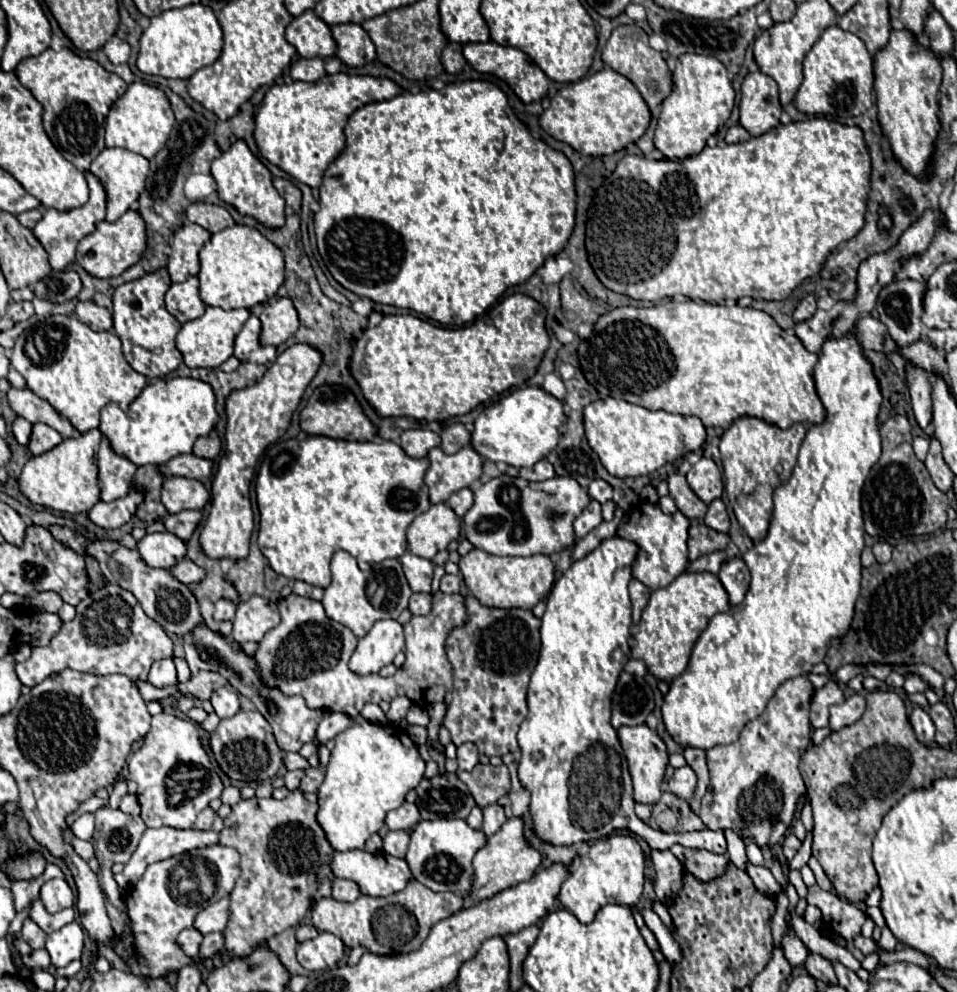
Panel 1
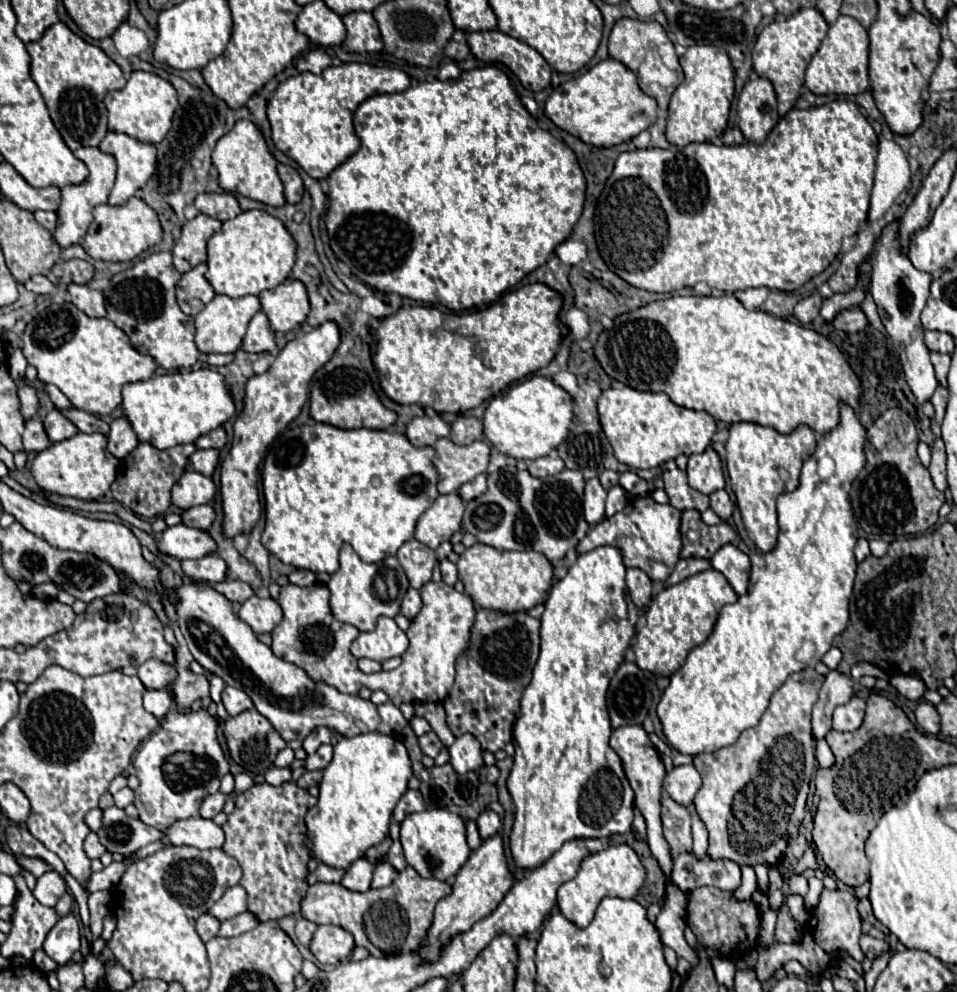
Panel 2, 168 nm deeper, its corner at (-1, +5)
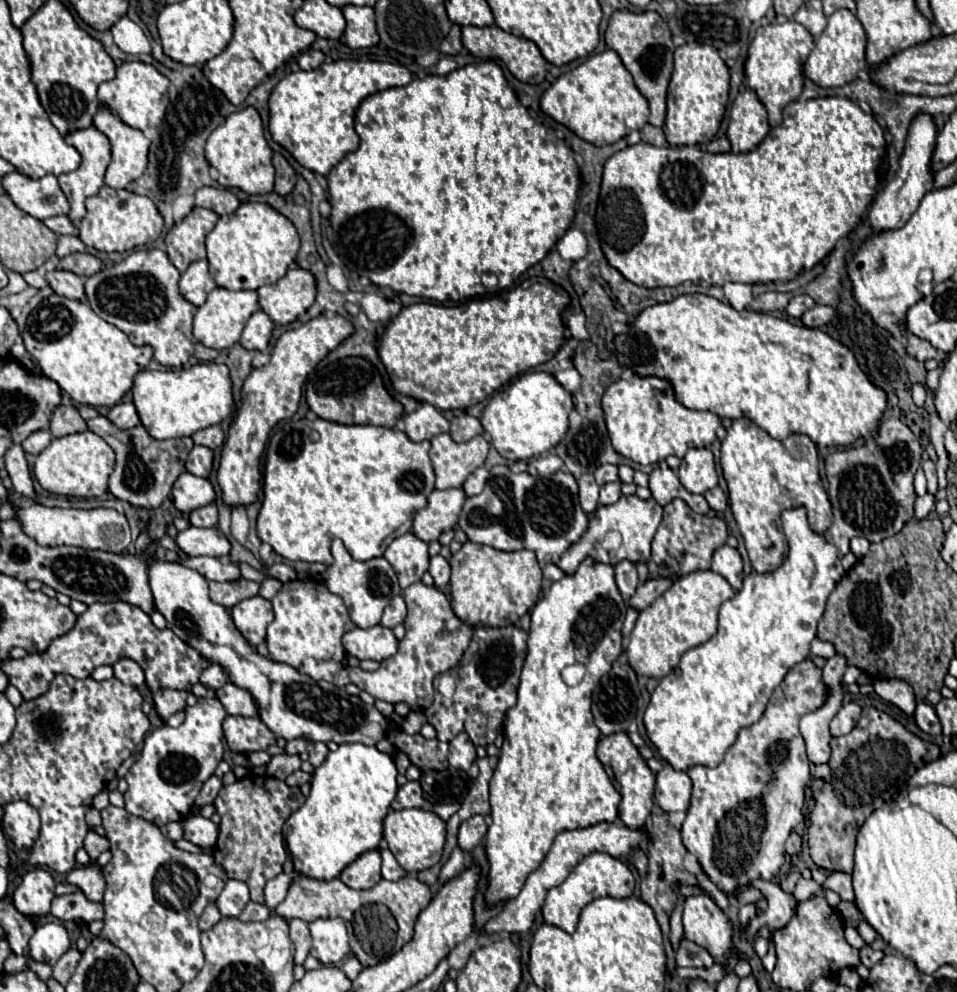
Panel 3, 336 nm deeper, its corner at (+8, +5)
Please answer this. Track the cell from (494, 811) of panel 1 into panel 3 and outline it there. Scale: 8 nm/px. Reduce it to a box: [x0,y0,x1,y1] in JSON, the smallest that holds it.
[459,815,487,851]

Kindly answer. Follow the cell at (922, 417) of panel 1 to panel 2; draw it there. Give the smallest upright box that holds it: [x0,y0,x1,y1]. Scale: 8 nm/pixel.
[870,221,938,405]

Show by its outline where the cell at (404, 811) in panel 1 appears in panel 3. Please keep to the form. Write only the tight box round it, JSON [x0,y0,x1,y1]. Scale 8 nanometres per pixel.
[391,781,423,811]

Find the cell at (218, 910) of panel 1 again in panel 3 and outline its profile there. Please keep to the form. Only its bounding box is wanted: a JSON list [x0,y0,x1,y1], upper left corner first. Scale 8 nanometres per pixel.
[215,879,249,917]

